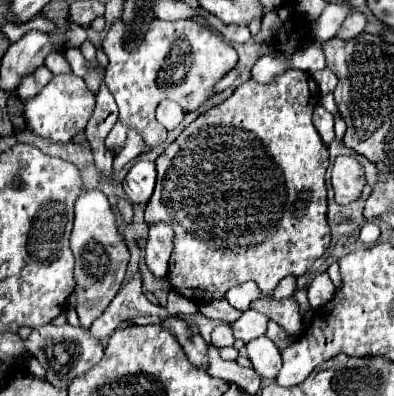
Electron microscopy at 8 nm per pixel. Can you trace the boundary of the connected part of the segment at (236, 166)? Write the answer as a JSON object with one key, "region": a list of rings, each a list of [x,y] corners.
{"region":[[[290,68],[268,84],[258,84],[258,82],[248,80],[242,86],[238,86],[234,90],[234,94],[230,98],[226,98],[222,104],[202,112],[194,122],[190,122],[184,128],[184,132],[172,144],[168,144],[168,148],[158,156],[158,160],[156,160],[158,178],[156,178],[154,194],[150,196],[148,206],[146,206],[146,222],[148,224],[168,222],[174,228],[176,242],[174,242],[174,252],[170,256],[168,276],[166,276],[172,290],[184,294],[186,298],[190,298],[198,304],[206,304],[212,300],[224,300],[226,292],[230,288],[240,286],[248,280],[254,280],[262,294],[272,294],[282,278],[286,278],[286,276],[298,278],[298,276],[306,274],[312,268],[312,264],[328,250],[330,228],[326,222],[328,208],[326,208],[326,184],[324,184],[324,174],[328,168],[328,148],[312,124],[312,112],[314,112],[318,100],[320,100],[318,86],[310,74],[306,76],[304,70]]]}

